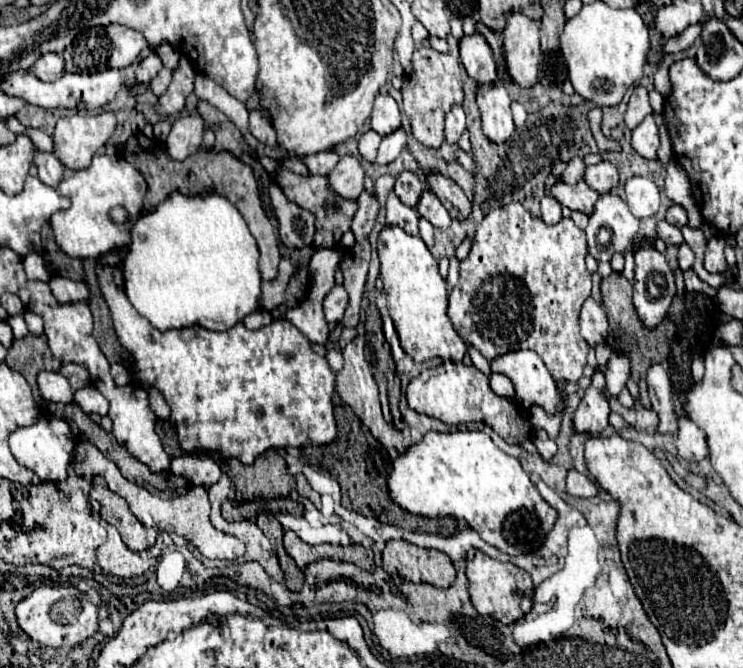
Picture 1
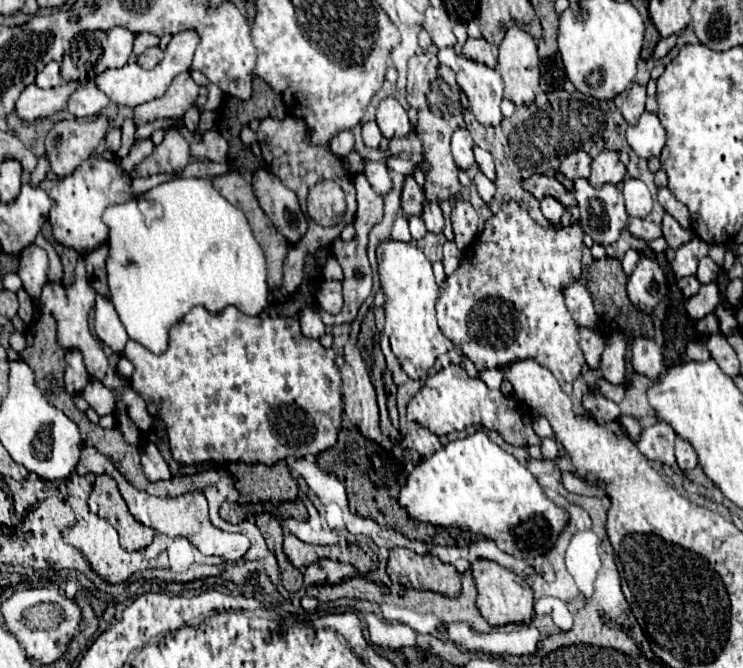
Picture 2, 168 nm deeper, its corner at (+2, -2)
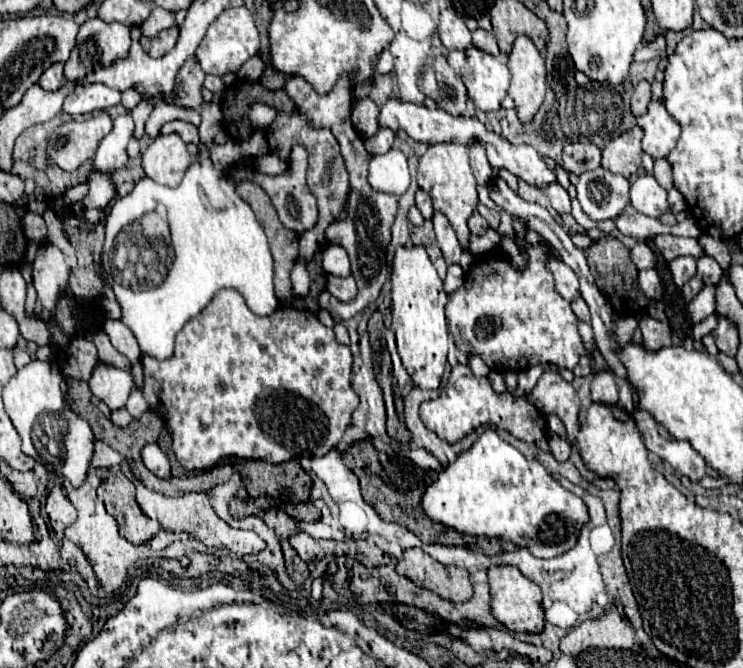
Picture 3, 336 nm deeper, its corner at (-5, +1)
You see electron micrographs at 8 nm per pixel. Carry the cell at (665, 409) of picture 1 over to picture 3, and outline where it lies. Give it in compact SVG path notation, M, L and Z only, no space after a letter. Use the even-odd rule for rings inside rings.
M644 317L639 321L639 329L643 333L643 345L647 351L659 351L672 345L672 330L667 321Z

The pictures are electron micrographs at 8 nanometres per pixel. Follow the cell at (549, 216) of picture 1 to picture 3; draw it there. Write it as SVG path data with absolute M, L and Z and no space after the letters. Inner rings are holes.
M559 183L549 185L549 187L545 189L545 195L549 197L551 207L553 207L559 215L567 215L567 213L571 213L571 199L569 199L567 191L565 191Z

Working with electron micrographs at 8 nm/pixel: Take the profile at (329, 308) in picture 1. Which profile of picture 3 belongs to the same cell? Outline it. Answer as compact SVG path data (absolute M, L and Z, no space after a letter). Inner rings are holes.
M349 275L349 277L329 277L327 279L327 291L337 297L339 301L347 303L355 297L357 293L357 287L355 287L355 279Z

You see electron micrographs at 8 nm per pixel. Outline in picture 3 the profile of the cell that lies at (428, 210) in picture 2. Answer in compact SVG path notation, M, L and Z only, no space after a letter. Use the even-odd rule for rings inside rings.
M435 211L433 213L433 225L435 225L435 235L437 235L437 243L443 251L443 257L447 261L447 265L455 265L461 259L463 247L451 227L451 223L447 221L447 217L443 217L443 213Z

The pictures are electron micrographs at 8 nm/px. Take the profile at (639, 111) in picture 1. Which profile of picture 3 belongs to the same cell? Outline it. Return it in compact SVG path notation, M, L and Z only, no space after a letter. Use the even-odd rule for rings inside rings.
M641 81L637 87L635 87L635 93L631 97L631 111L633 115L643 115L647 113L647 105L651 101L651 85L647 81Z

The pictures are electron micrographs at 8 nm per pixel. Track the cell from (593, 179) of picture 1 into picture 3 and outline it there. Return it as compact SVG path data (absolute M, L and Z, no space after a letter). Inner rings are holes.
M633 127L631 131L611 139L603 149L601 165L611 173L631 177L641 167L641 129Z

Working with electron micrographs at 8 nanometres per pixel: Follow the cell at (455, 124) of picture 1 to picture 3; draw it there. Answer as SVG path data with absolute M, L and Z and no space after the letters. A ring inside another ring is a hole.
M473 141L469 143L469 161L471 161L471 169L475 173L475 179L481 183L481 185L487 185L491 181L491 175L493 175L493 169L487 161L487 155L485 155L485 149L479 141Z

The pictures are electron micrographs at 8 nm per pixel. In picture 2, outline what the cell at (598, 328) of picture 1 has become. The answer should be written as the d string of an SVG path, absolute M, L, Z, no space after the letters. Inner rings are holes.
M576 282L576 284L570 284L568 288L564 288L564 300L566 300L566 308L572 314L572 318L576 320L576 324L588 326L588 328L598 326L598 314L594 312L592 298L582 282Z

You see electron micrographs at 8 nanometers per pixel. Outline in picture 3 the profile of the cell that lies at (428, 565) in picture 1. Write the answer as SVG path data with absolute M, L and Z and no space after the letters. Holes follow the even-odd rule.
M405 549L403 559L397 563L397 573L449 601L467 601L473 595L467 569L441 565L421 549Z

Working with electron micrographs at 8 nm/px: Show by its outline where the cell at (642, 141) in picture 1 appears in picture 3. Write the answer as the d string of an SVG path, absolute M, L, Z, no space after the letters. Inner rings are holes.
M651 101L649 111L637 117L637 127L643 129L643 151L653 159L667 157L679 139L679 125L669 117L661 101Z

